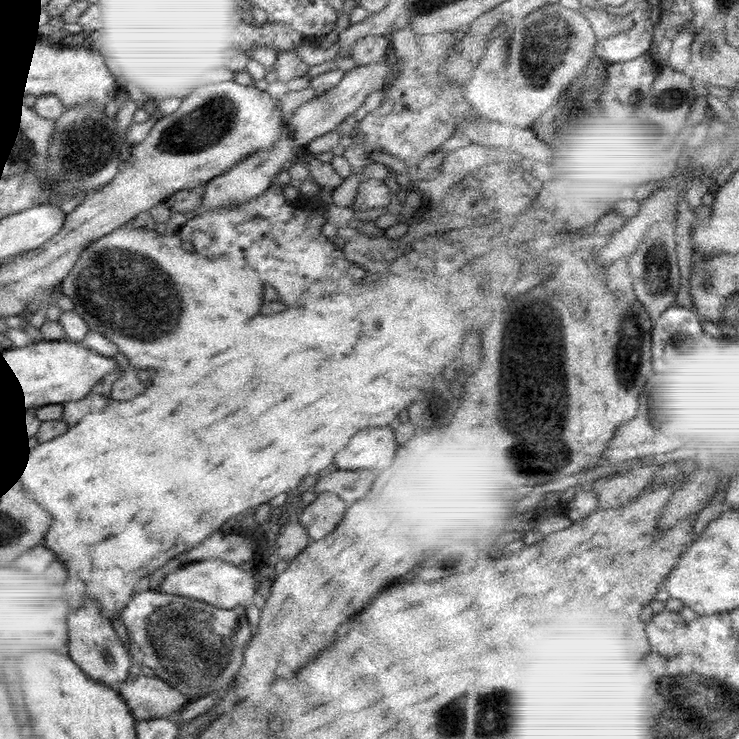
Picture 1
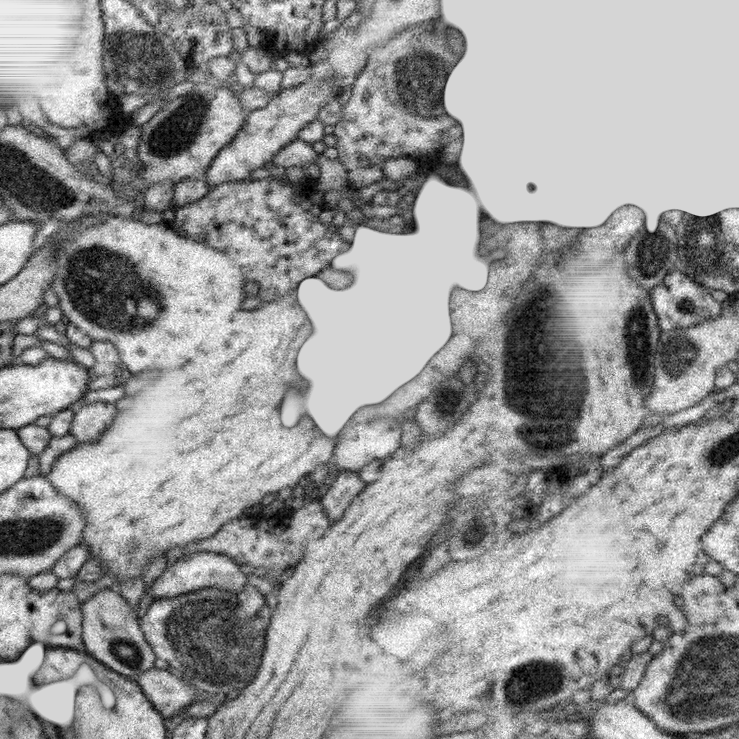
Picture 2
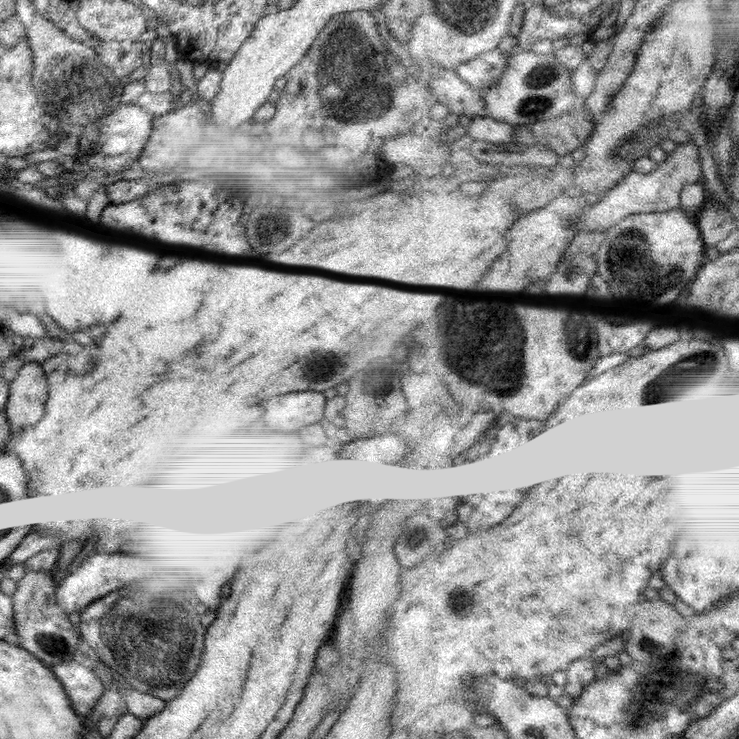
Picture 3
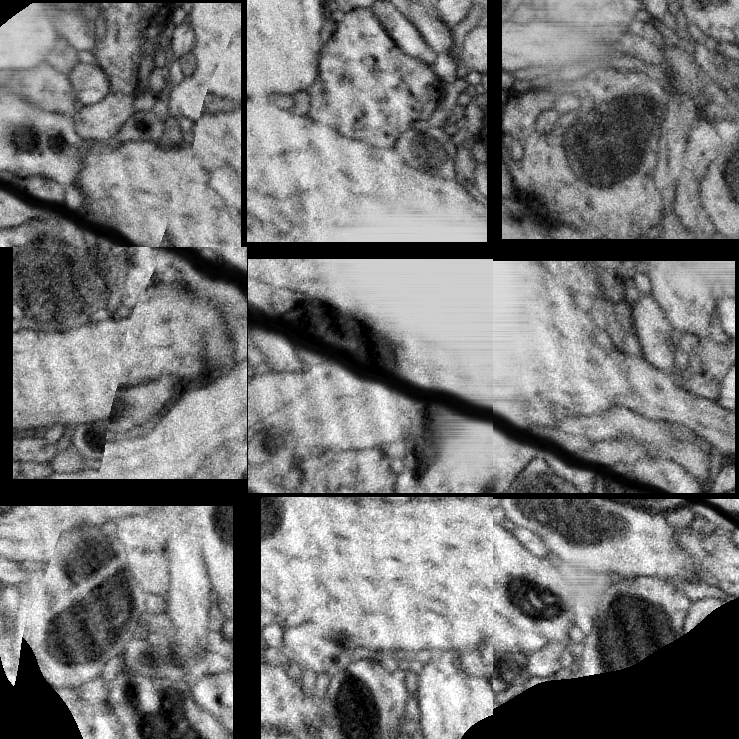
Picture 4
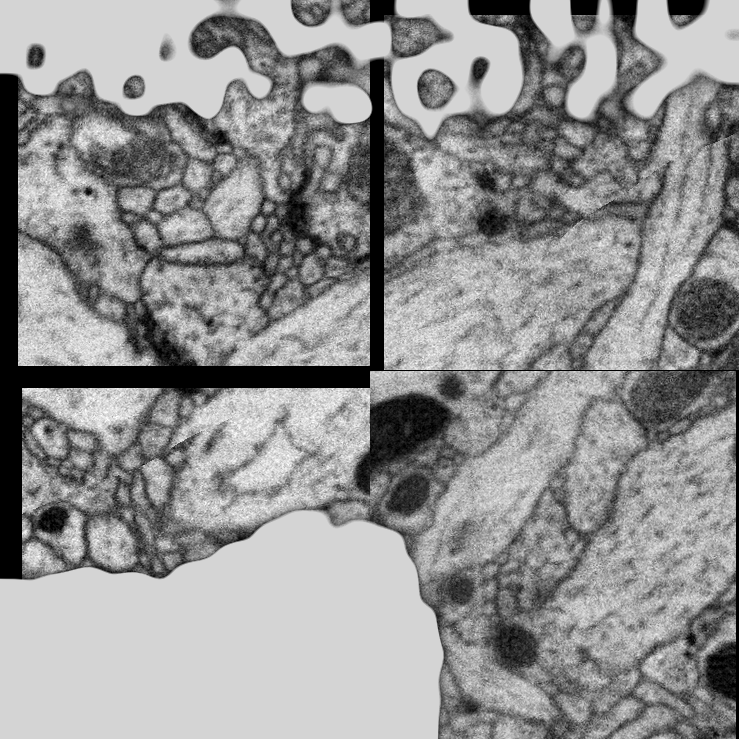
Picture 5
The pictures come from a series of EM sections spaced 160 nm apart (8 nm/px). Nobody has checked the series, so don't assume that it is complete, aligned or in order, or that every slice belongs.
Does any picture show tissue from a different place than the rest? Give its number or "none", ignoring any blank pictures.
none

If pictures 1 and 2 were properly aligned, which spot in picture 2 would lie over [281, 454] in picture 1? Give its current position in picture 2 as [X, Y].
[291, 446]

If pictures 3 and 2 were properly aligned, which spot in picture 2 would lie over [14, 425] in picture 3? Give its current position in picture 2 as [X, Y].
[83, 452]

